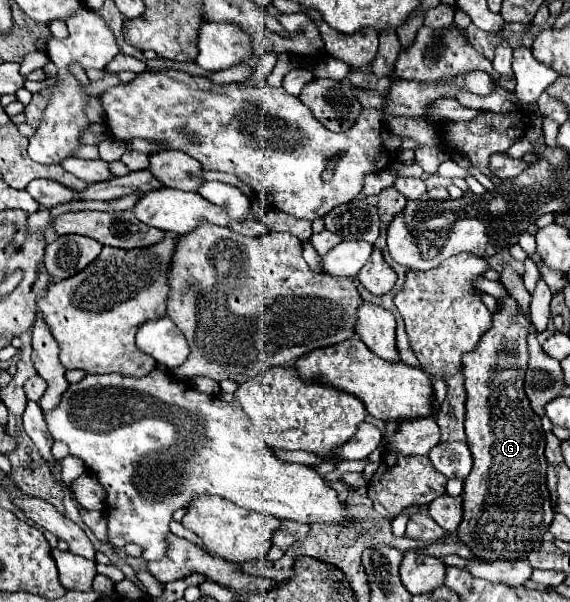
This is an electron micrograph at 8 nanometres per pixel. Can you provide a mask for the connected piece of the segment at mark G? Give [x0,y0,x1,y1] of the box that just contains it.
[458,297,554,561]

